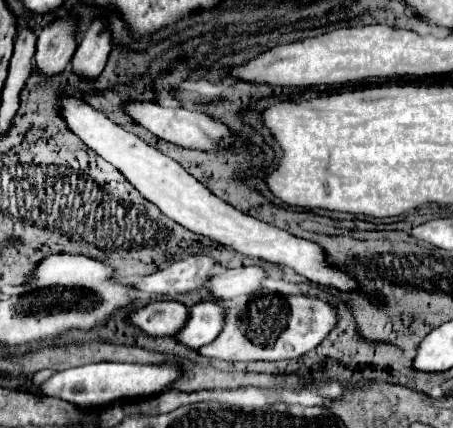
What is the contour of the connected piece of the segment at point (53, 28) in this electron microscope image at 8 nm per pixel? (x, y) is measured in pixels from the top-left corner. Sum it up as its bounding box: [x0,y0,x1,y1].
[35,19,75,77]

